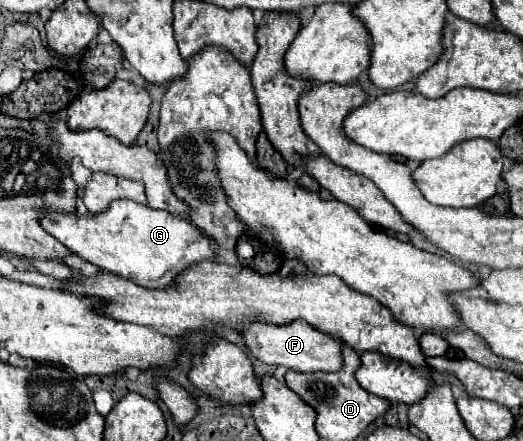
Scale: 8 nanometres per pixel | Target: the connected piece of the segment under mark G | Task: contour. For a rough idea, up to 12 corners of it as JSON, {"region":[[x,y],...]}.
{"region":[[126,199],[46,213],[78,257],[150,289],[218,259],[188,219]]}

